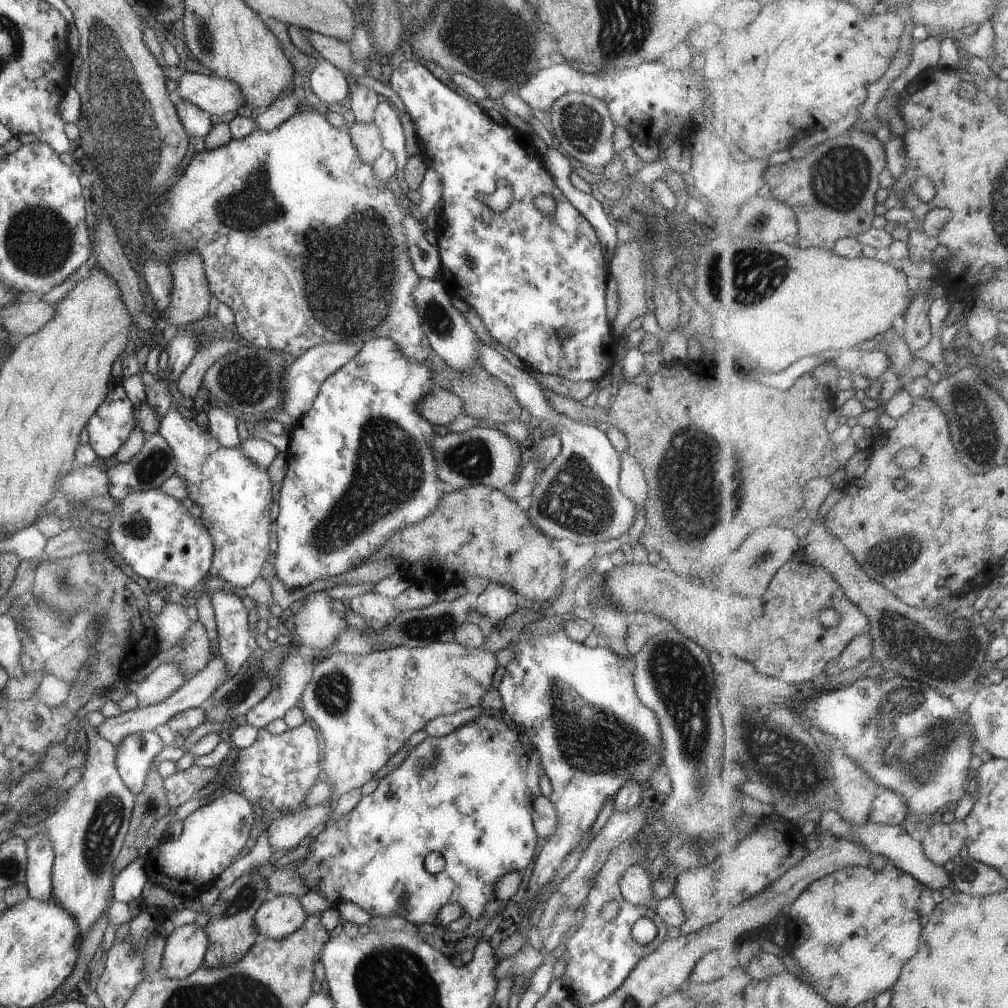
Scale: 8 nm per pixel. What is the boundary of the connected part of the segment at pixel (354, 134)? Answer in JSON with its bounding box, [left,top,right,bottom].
[347,121,384,162]

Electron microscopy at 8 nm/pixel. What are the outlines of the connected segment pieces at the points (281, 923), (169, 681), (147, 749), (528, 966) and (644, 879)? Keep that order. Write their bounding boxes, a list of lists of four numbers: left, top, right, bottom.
[[254,896,307,940],[132,659,186,707],[117,730,163,795],[493,944,544,988],[619,864,658,910]]

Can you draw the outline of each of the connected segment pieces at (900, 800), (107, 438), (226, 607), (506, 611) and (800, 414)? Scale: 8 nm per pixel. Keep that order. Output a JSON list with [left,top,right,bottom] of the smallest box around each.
[[870,788,909,826],[86,381,136,457],[211,592,256,679],[474,582,519,626],[541,356,839,582]]

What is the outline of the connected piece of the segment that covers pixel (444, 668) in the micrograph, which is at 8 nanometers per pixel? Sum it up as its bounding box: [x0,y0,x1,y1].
[267,641,497,853]

